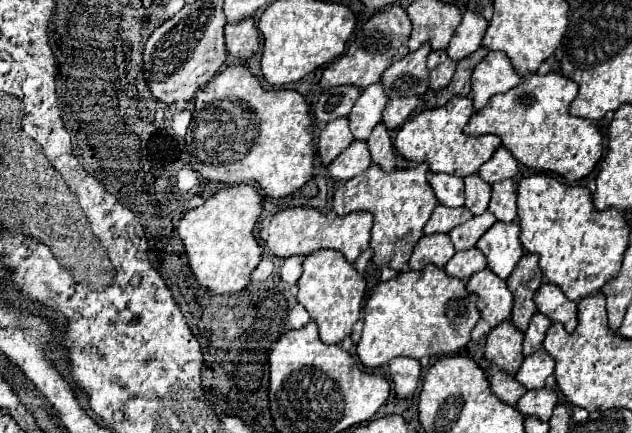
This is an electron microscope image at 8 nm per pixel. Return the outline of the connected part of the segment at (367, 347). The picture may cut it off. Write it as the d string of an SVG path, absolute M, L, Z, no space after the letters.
M426 266L422 272L402 272L378 284L364 304L364 330L356 354L364 368L378 368L396 356L422 358L454 354L470 342L470 332L480 320L476 298L466 292L466 282L450 278L442 268Z

